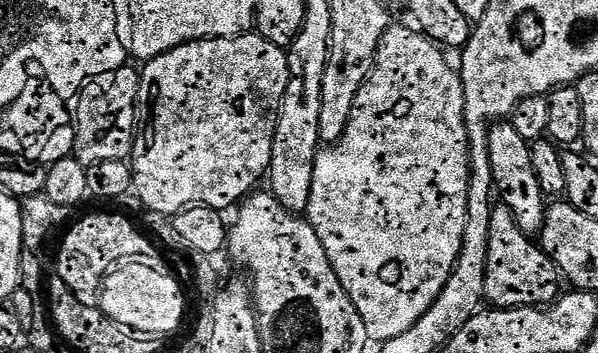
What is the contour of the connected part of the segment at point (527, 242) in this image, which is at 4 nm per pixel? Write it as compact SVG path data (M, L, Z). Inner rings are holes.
M504 205L494 206L491 213L491 229L487 239L487 277L485 278L485 303L493 309L510 307L541 307L557 302L563 291L563 276L557 266L547 257L547 253L530 236L524 235L515 225L511 209Z

